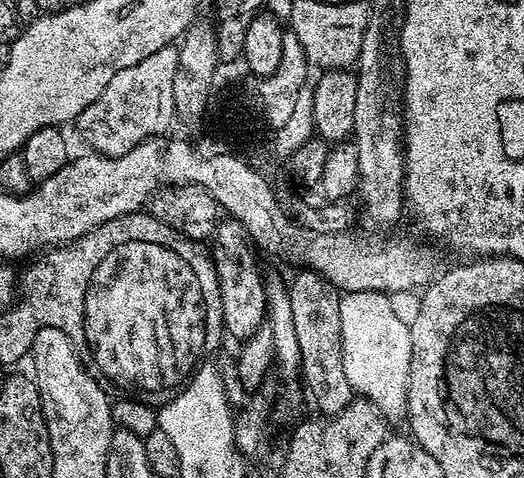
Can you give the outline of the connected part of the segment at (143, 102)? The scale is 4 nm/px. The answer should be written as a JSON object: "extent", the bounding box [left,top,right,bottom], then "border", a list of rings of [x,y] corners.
{"extent":[75,44,179,157],"border":[[[176,44],[165,45],[155,55],[147,55],[147,59],[135,63],[135,67],[119,71],[111,79],[111,83],[103,87],[101,94],[79,114],[75,128],[81,132],[82,139],[93,148],[90,150],[94,154],[103,157],[122,157],[139,143],[168,134],[165,132],[175,125],[175,75],[179,67],[177,51]]]}

